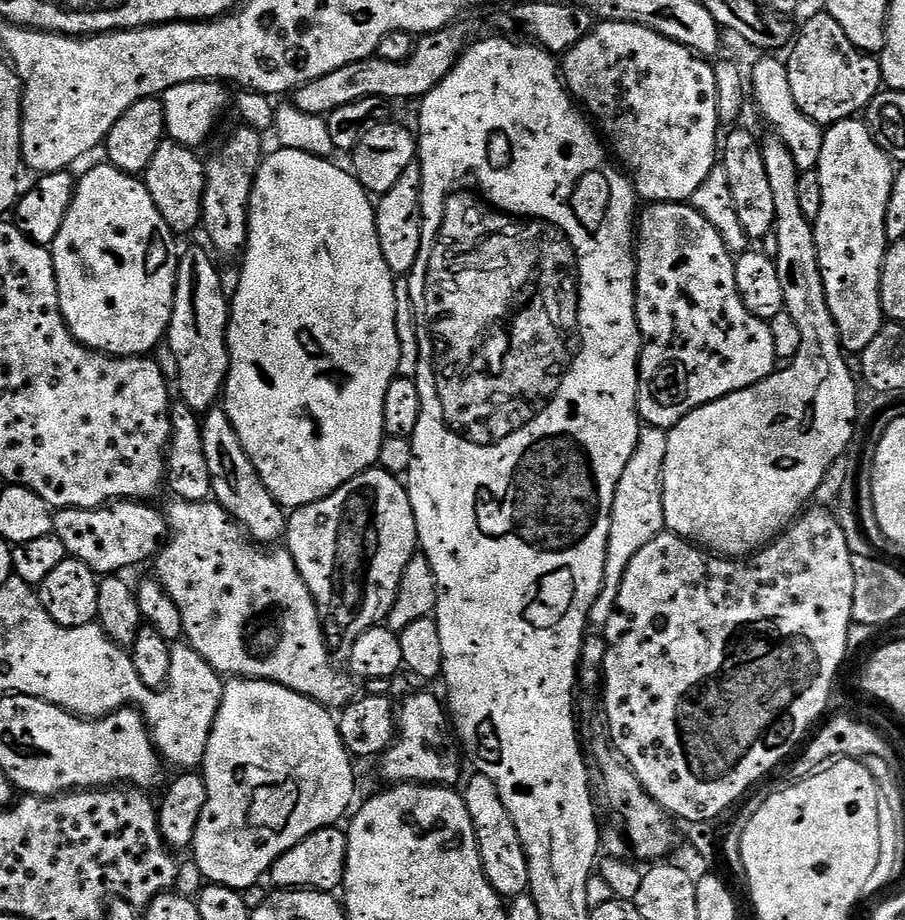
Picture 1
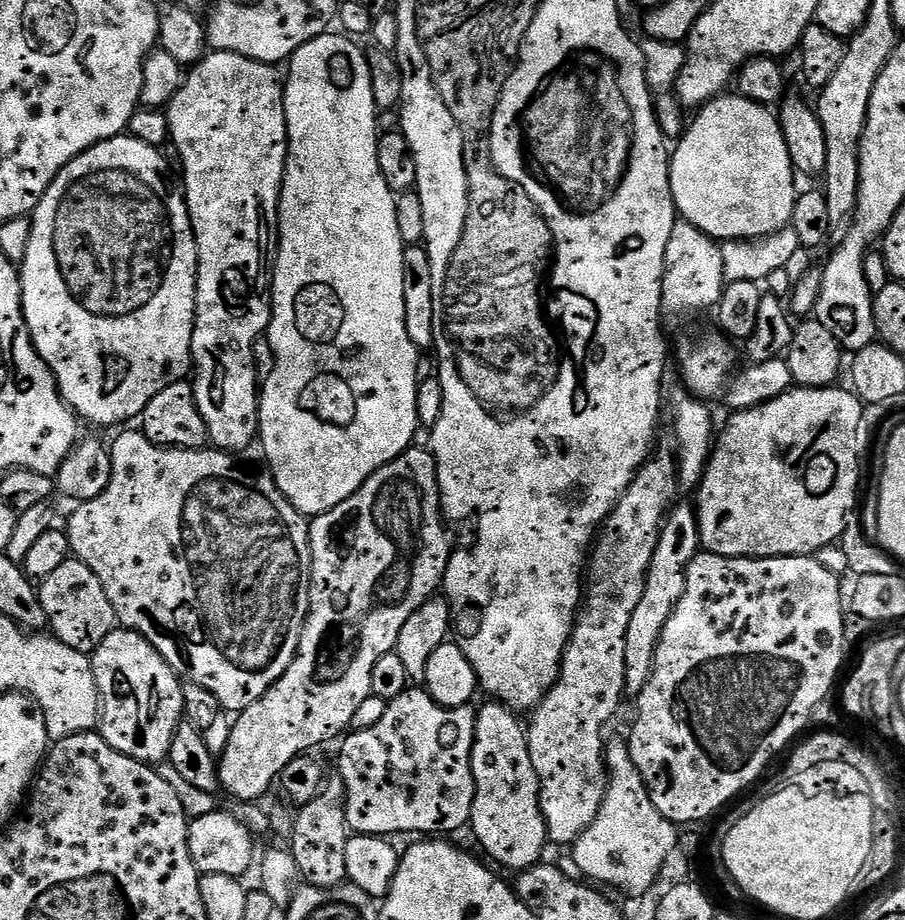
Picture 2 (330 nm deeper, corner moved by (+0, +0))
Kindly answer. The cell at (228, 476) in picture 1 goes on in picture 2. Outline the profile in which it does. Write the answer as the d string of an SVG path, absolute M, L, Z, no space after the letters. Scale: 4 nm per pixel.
M209 51L207 55L196 64L193 64L187 69L184 85L178 90L178 94L174 94L174 98L167 106L168 114L168 134L170 137L171 147L178 149L182 156L182 166L184 167L184 175L182 177L182 195L185 202L188 203L188 217L192 220L192 229L196 235L196 249L198 250L198 274L196 275L196 321L194 322L194 330L192 331L192 367L191 371L196 372L196 380L194 379L194 387L196 389L196 405L202 414L202 418L206 422L206 430L208 431L208 439L221 452L230 452L233 454L241 454L247 450L251 444L255 445L258 440L260 430L260 388L258 387L258 373L256 370L256 359L252 353L252 349L256 347L257 340L261 339L267 333L268 323L272 320L272 268L276 265L276 247L280 241L280 191L282 190L282 182L284 181L284 171L286 170L286 158L288 157L288 127L286 126L286 110L284 109L284 80L282 79L275 67L271 64L263 64L257 60L250 58L242 58L242 54L230 54L229 52Z

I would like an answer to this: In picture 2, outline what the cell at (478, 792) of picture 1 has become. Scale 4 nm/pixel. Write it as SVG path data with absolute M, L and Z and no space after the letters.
M488 702L476 714L476 737L472 747L472 773L476 783L474 806L470 821L470 832L476 835L480 848L485 852L493 865L501 864L504 868L513 868L519 874L526 868L533 868L541 863L544 847L549 847L548 827L540 809L540 783L534 770L534 762L530 762L528 737L525 725L519 724L517 713L499 702Z

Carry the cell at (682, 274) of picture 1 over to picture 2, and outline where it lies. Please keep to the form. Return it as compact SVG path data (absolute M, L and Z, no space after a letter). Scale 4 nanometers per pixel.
M716 330L700 332L697 336L684 336L677 342L676 348L674 344L674 360L680 363L679 375L695 396L705 402L712 402L715 396L722 395L728 388L729 409L739 410L770 402L793 387L790 366L784 358L761 364L748 364L728 384L728 379L736 368L736 356L738 360L737 349L735 352L731 347L735 348L728 337Z

